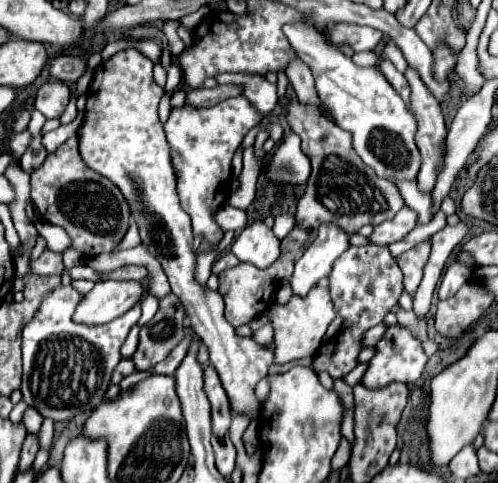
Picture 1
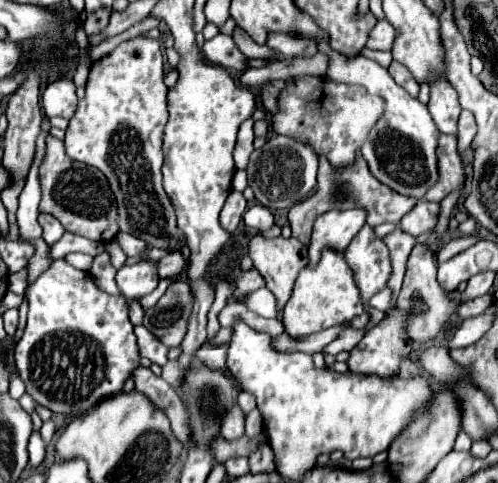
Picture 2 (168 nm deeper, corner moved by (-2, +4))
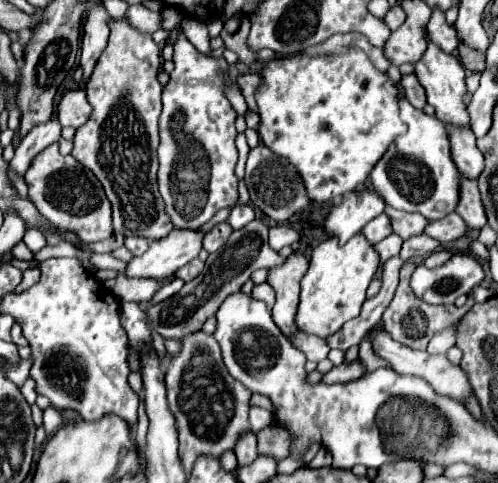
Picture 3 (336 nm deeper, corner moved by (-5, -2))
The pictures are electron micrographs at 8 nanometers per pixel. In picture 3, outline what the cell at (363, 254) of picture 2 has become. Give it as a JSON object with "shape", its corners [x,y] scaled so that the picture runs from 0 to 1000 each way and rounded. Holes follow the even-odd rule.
{"shape":[[[775,441],[759,445],[755,453],[747,453],[731,474],[727,482],[735,487],[735,495],[743,503],[759,503],[763,495],[775,495],[783,482],[787,482],[787,466],[783,466],[783,449]]]}

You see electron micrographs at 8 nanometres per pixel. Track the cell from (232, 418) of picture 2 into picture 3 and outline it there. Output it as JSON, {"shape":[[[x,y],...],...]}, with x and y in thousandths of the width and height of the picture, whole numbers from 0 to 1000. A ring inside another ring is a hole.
{"shape":[[[502,892],[502,896],[490,896],[490,901],[478,909],[470,934],[474,934],[474,946],[478,946],[478,963],[498,963],[498,959],[506,959],[510,950],[518,950],[522,938],[518,938],[518,930],[514,930],[514,901],[510,901],[506,892]]]}

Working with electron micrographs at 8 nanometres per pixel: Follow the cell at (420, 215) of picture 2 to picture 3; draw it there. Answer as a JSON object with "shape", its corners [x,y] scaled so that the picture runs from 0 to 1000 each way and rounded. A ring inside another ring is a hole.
{"shape":[[[904,441],[892,453],[880,458],[863,458],[863,466],[855,470],[855,487],[880,495],[884,503],[904,503],[916,499],[924,491],[932,491],[940,478],[940,466],[932,462],[932,453],[920,441]]]}

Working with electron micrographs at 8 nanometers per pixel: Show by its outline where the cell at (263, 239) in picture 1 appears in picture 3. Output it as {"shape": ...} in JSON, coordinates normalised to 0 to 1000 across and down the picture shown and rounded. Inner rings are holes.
{"shape":[[[586,524],[570,549],[542,557],[538,586],[554,598],[554,631],[546,636],[550,669],[574,698],[602,689],[594,677],[594,636],[602,623],[602,578],[618,557],[618,536],[606,524]]]}

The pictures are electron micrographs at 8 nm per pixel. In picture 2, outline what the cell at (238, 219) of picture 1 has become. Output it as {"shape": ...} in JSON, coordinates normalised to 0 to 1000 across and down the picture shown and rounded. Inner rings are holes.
{"shape":[[[508,424],[508,429],[500,429],[492,437],[488,458],[492,458],[496,470],[508,470],[516,478],[532,478],[532,474],[540,474],[548,466],[548,445],[544,445],[544,437],[536,429]]]}

